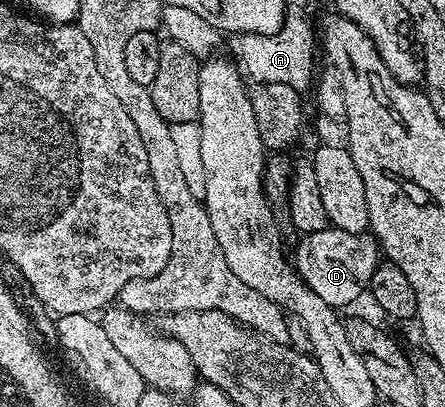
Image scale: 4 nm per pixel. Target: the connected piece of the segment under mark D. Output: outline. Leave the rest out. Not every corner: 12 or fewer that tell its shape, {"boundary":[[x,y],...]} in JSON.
{"boundary":[[367,232],[302,235],[295,271],[336,308],[381,261]]}

